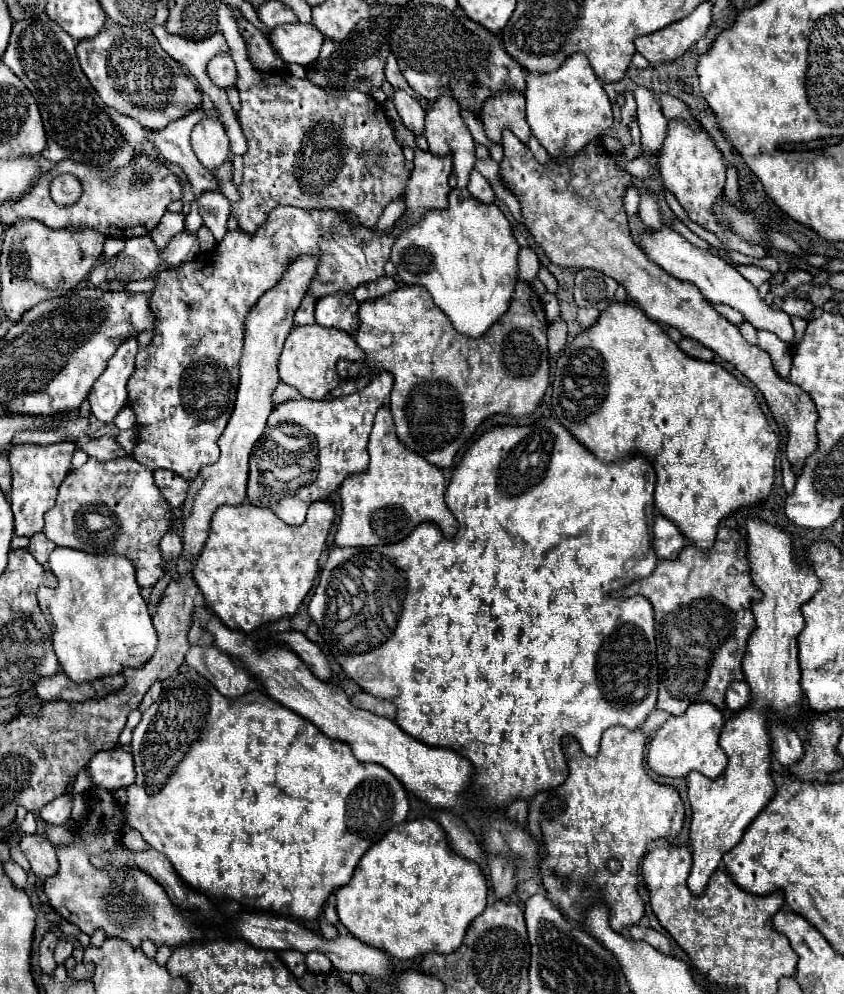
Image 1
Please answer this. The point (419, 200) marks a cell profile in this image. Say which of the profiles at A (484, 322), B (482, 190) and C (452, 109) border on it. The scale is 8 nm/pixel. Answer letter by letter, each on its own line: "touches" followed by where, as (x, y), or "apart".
A: touches (434, 208)
B: apart
C: touches (452, 163)

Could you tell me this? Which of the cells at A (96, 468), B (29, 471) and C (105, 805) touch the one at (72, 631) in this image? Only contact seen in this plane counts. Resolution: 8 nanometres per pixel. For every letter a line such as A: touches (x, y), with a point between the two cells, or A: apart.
A: touches (106, 554)
B: apart
C: apart

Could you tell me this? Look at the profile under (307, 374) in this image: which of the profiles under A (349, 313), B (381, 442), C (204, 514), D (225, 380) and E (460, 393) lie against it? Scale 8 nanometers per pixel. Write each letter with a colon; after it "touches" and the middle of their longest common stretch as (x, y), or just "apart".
A: touches (335, 327)
B: apart
C: touches (281, 352)
D: apart
E: touches (348, 359)

